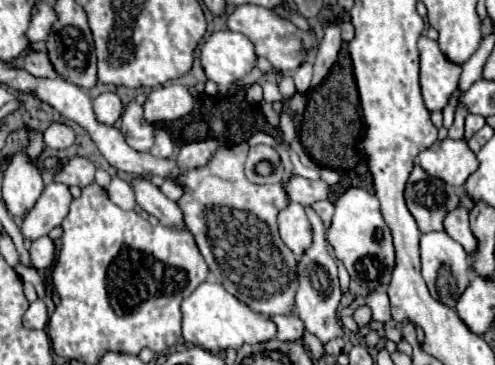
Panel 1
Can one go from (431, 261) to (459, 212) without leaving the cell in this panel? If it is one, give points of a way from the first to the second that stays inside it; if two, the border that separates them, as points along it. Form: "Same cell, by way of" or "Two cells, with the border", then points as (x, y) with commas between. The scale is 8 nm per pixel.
Two cells, with the border (443, 230), (454, 241), (460, 243), (466, 250), (466, 253), (469, 254)

